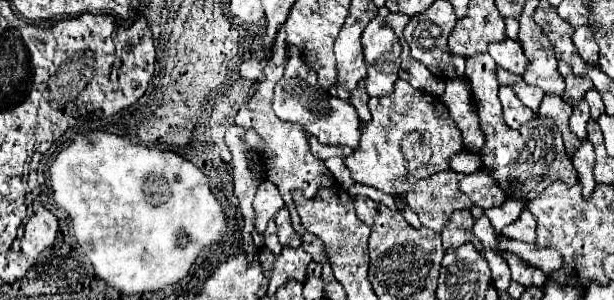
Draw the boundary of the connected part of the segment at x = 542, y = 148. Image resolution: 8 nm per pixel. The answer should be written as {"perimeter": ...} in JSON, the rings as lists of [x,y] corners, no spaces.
{"perimeter":[[[475,54],[467,58],[467,76],[473,82],[475,100],[479,104],[479,124],[485,134],[485,144],[481,152],[483,170],[491,170],[491,178],[499,182],[507,198],[511,200],[523,200],[531,202],[535,200],[549,184],[563,180],[567,186],[577,184],[577,172],[571,164],[571,158],[567,158],[561,134],[551,118],[535,116],[529,124],[525,124],[519,130],[513,130],[505,124],[497,90],[499,82],[495,78],[495,62],[489,54]]]}

